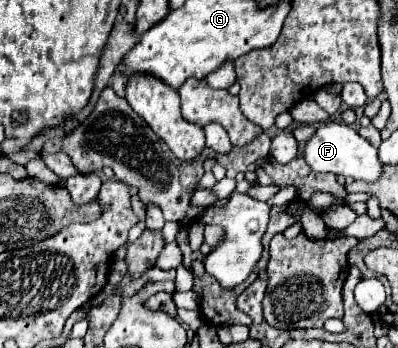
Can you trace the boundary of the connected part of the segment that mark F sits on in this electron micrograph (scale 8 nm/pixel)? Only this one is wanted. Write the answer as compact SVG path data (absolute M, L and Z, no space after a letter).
M323 122L317 126L315 134L307 140L303 158L313 172L331 172L337 176L351 176L353 180L373 182L381 176L381 162L377 158L377 148L373 148L365 138L361 138L351 126L341 122Z

